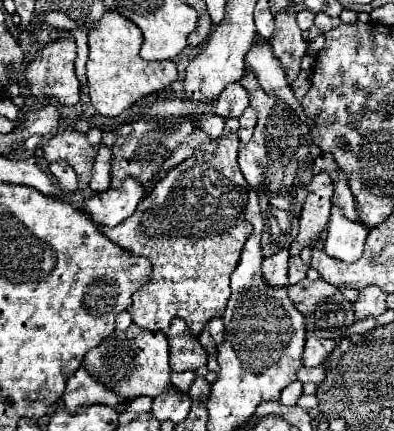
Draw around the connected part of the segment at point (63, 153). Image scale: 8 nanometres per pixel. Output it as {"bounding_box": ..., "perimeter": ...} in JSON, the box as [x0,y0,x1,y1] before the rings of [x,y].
{"bounding_box":[42,130,98,190],"perimeter":[[[66,130],[42,144],[44,160],[46,162],[58,162],[66,160],[74,170],[79,181],[79,190],[88,187],[88,178],[92,172],[92,162],[98,152],[98,144],[92,146],[86,140],[86,134],[78,130]]]}

